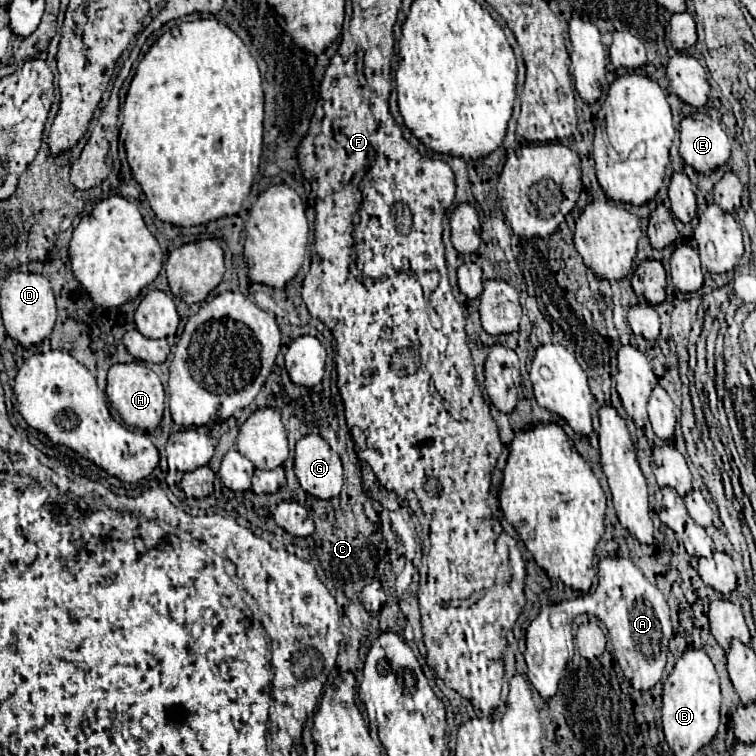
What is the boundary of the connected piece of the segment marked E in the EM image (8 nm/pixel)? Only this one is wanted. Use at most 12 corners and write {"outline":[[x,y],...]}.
{"outline":[[708,114],[682,120],[680,156],[696,172],[730,158],[730,140]]}

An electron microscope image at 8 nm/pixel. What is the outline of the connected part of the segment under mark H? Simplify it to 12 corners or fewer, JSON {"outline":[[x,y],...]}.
{"outline":[[140,362],[108,370],[106,396],[132,428],[154,430],[164,388]]}

